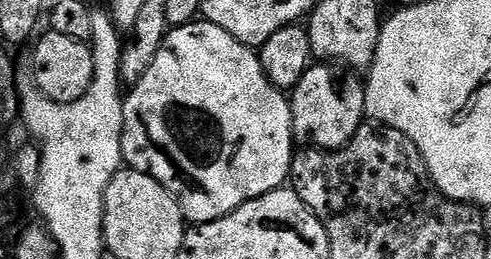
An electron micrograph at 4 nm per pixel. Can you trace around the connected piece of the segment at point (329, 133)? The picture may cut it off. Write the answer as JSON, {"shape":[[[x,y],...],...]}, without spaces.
{"shape":[[[328,61],[310,65],[307,73],[291,88],[293,137],[309,149],[338,151],[346,147],[355,133],[366,122],[365,83],[356,70]]]}

